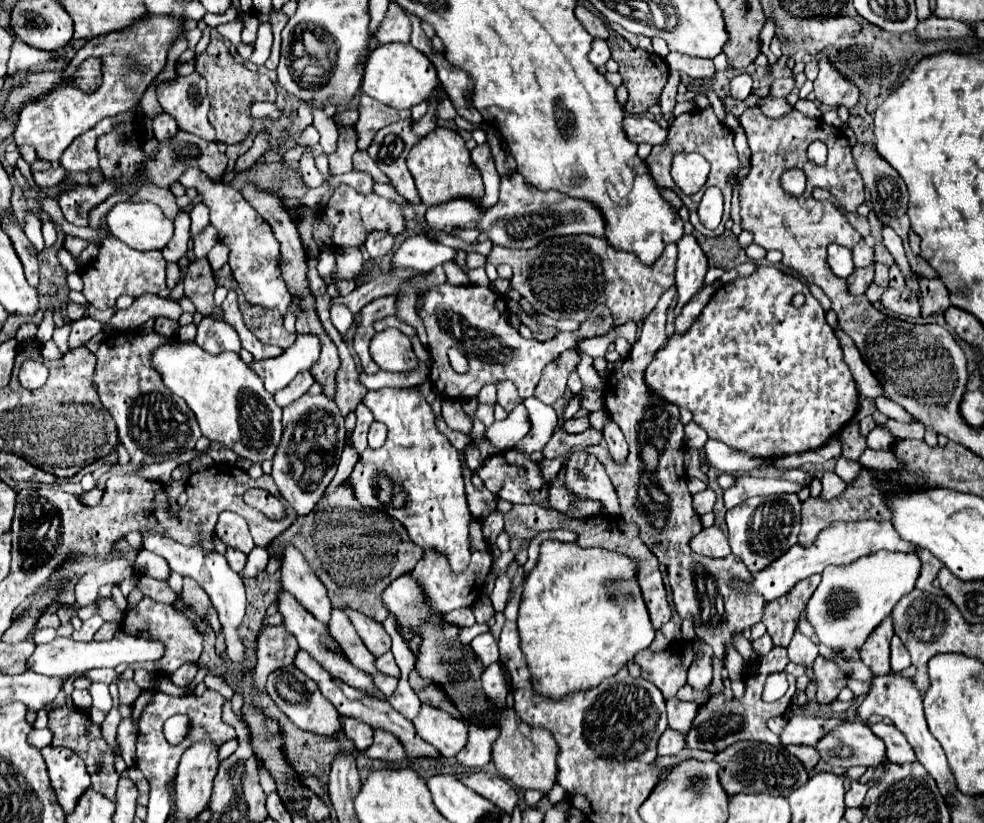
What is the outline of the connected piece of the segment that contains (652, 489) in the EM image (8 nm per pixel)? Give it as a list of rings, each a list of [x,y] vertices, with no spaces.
[[[669,286],[653,312],[645,318],[641,336],[633,344],[629,356],[625,358],[619,372],[611,372],[605,378],[603,398],[605,410],[611,420],[621,428],[625,440],[629,444],[629,460],[617,468],[613,460],[609,460],[609,452],[603,448],[585,448],[587,454],[595,456],[607,470],[615,492],[621,504],[621,518],[627,524],[635,524],[639,528],[639,536],[643,544],[657,556],[661,564],[667,566],[669,584],[673,590],[675,610],[681,620],[693,620],[697,638],[709,644],[715,656],[723,662],[727,646],[733,646],[733,636],[741,634],[747,626],[753,626],[761,620],[761,610],[765,600],[761,596],[739,596],[737,592],[729,592],[727,580],[729,576],[749,578],[749,570],[745,564],[729,554],[725,558],[705,558],[693,556],[689,548],[689,540],[701,532],[701,520],[691,508],[691,494],[687,490],[687,472],[683,466],[685,456],[685,436],[683,424],[679,420],[679,408],[673,404],[665,404],[643,388],[641,370],[653,358],[653,352],[665,344],[665,318],[667,308],[677,294],[677,286]]]

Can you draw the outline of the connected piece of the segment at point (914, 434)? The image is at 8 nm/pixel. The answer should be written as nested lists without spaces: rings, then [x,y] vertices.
[[[889,420],[887,422],[889,430],[901,438],[917,438],[917,440],[923,440],[925,436],[925,428],[921,428],[917,422],[911,422],[911,424],[903,424],[903,422],[897,422],[897,420]]]

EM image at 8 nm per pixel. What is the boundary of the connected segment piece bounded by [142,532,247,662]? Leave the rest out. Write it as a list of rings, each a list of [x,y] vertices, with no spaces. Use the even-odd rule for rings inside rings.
[[[144,532],[142,534],[143,546],[151,552],[155,552],[157,556],[163,556],[171,570],[173,572],[179,572],[181,576],[189,576],[193,578],[211,598],[217,614],[219,614],[219,620],[221,620],[221,626],[225,630],[225,644],[227,644],[227,654],[231,660],[239,662],[243,658],[243,644],[237,636],[237,626],[241,624],[243,616],[245,616],[245,606],[247,606],[247,600],[245,600],[245,588],[243,588],[243,580],[237,572],[233,572],[225,560],[223,554],[215,552],[215,550],[207,550],[201,542],[193,544],[193,546],[184,546],[179,543],[172,543],[172,540],[165,538],[160,534],[154,532]]]

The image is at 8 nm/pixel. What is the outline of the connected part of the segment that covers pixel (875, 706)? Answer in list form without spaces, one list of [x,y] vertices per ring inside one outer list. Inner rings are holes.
[[[889,672],[885,676],[875,676],[873,678],[869,694],[865,696],[865,700],[857,708],[857,718],[867,720],[871,714],[879,714],[883,718],[889,718],[905,734],[907,742],[917,752],[917,760],[923,764],[923,768],[939,784],[941,794],[947,796],[947,794],[953,792],[955,780],[953,780],[953,774],[949,770],[949,764],[947,764],[947,758],[945,758],[945,752],[943,752],[941,744],[931,736],[931,732],[927,728],[927,722],[925,722],[925,716],[923,716],[923,704],[921,702],[923,702],[923,698],[921,698],[921,692],[915,686],[913,678],[903,676],[901,672]]]

